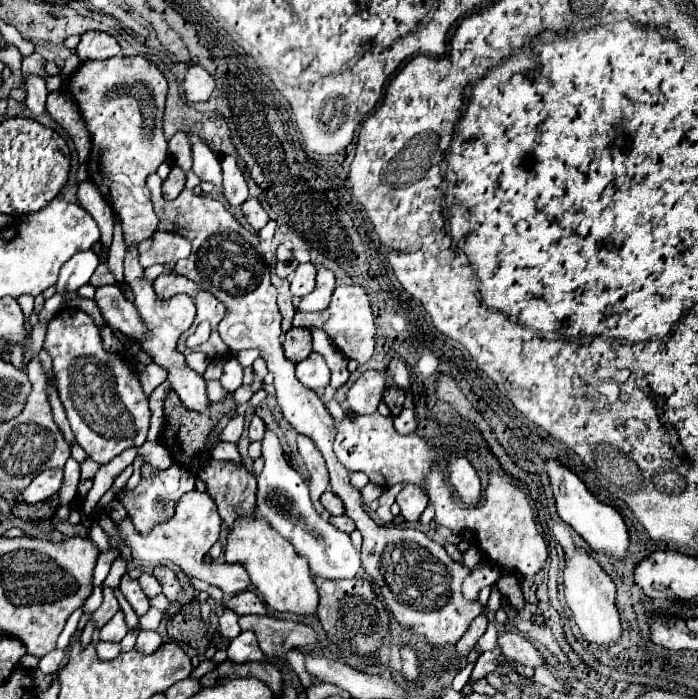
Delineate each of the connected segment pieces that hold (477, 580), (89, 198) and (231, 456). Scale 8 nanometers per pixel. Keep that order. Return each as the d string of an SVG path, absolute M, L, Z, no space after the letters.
M486 564L480 569L471 571L462 585L464 597L471 601L477 601L478 593L481 589L495 583L497 577L500 577L500 571L496 565L494 566L493 564Z
M86 179L80 183L78 187L78 203L92 213L92 217L96 217L96 223L100 225L100 233L102 233L102 245L104 245L104 253L100 259L106 259L106 251L110 247L112 241L112 207L108 205L108 201L104 199L104 195L100 193L100 189L96 187L96 183L92 179Z
M222 441L222 449L214 449L212 457L214 459L228 459L228 461L240 463L240 453L238 453L236 445L230 443L230 441Z

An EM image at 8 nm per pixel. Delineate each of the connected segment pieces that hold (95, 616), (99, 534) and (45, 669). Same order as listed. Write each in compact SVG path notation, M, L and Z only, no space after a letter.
M111 588L103 589L103 602L101 606L92 614L91 621L95 628L102 628L120 609L118 600Z
M98 523L93 524L93 527L91 526L89 536L98 548L101 549L101 552L112 551L109 546L108 536Z
M54 649L54 651L50 651L48 655L44 655L44 657L40 659L38 669L40 669L42 673L46 673L46 675L54 675L54 673L58 671L58 667L60 667L60 661L62 661L62 659L64 659L64 651Z

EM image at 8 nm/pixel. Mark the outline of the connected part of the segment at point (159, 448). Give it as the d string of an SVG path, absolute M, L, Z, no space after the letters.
M146 441L140 447L140 455L144 455L144 459L148 463L152 463L154 467L160 467L160 469L168 469L174 463L170 449L164 447L160 441Z

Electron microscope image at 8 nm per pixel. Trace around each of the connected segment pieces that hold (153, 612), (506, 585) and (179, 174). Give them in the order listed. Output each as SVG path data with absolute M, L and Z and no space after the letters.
M152 607L152 609L146 613L146 617L140 619L140 627L142 627L142 629L158 629L158 625L160 625L162 619L164 619L164 613Z
M502 575L496 585L498 585L498 591L504 597L508 597L508 601L510 601L512 607L516 607L516 609L522 609L524 607L524 597L522 597L518 579L514 575Z
M174 165L170 175L162 183L164 199L176 199L180 195L180 191L184 189L184 185L186 185L186 173L182 169L178 169L178 165Z

